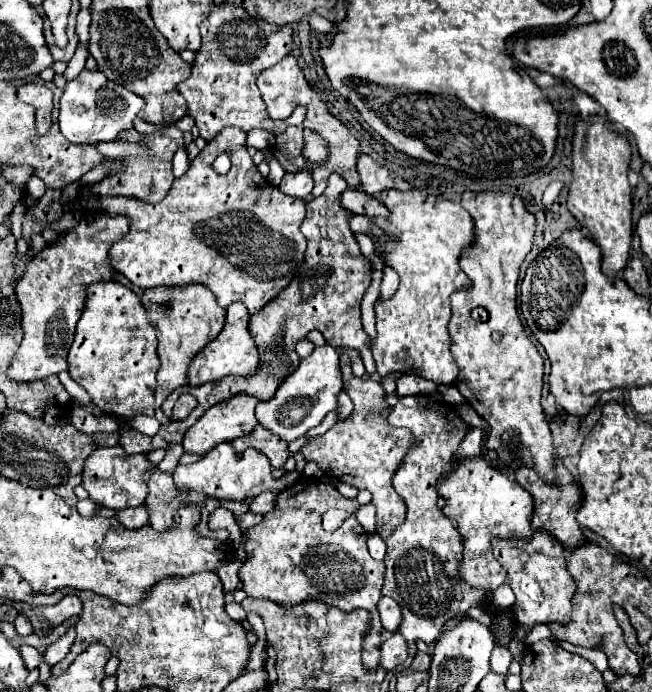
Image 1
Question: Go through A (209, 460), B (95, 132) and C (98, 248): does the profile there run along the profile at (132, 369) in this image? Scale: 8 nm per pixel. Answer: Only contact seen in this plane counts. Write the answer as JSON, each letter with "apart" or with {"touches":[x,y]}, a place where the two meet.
{"A":"apart","B":"apart","C":{"touches":[81,316]}}

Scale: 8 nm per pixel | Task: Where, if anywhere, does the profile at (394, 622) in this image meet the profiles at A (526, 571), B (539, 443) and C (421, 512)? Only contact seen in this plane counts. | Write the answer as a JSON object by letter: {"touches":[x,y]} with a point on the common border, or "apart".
{"A":"apart","B":"apart","C":{"touches":[399,607]}}

